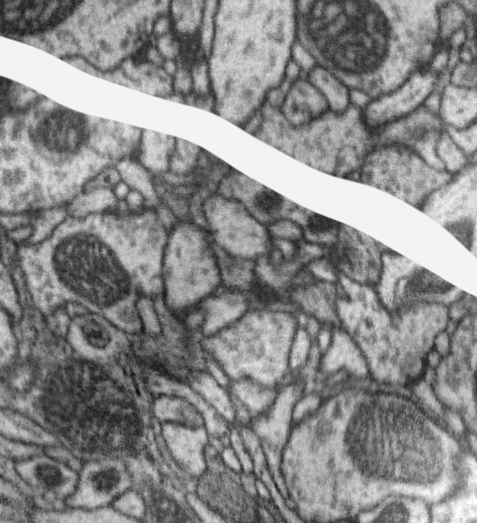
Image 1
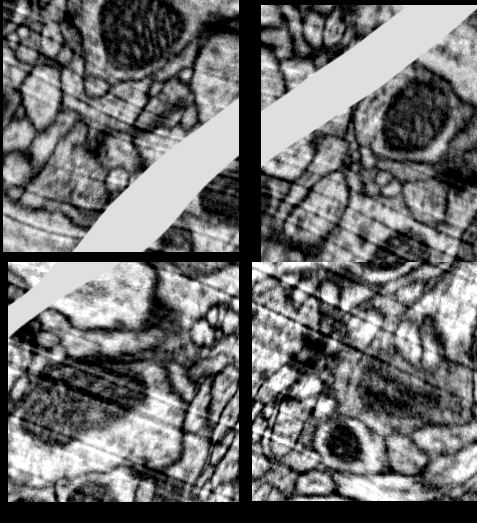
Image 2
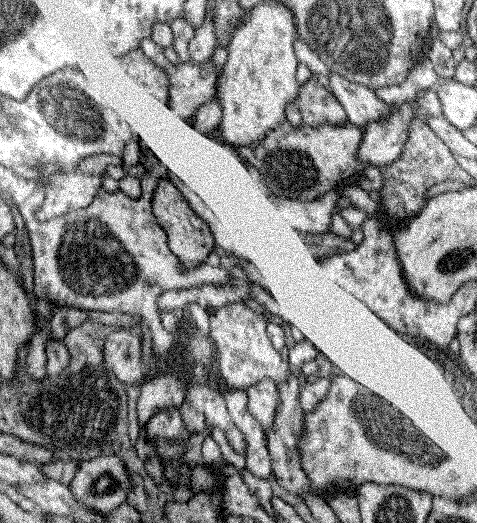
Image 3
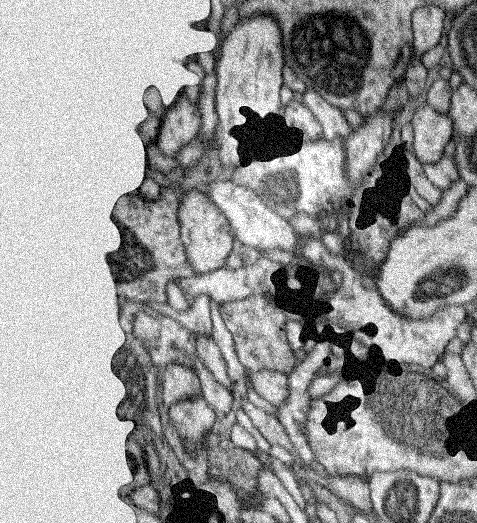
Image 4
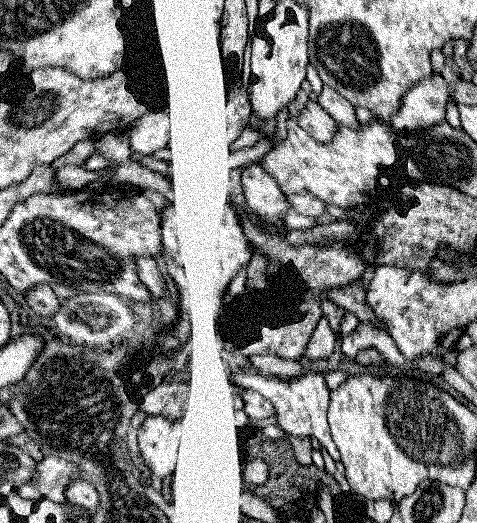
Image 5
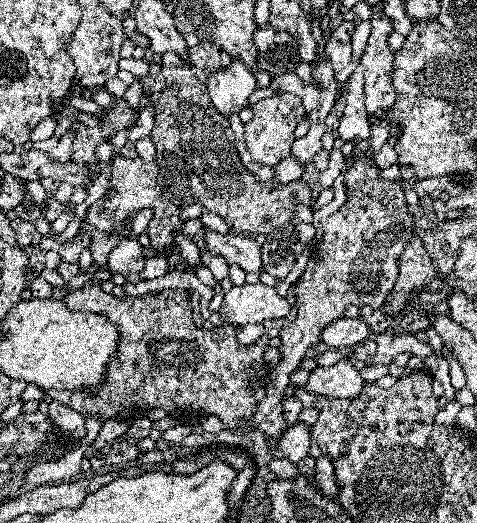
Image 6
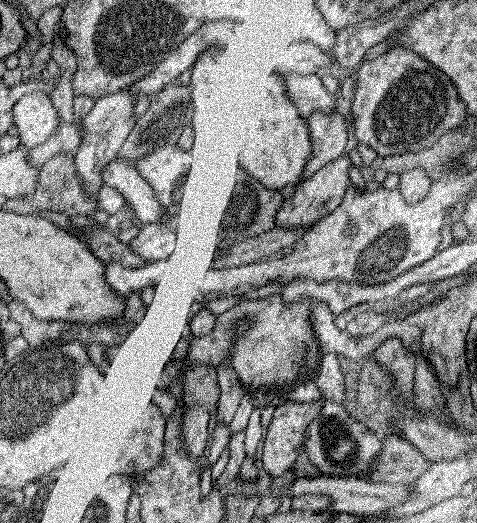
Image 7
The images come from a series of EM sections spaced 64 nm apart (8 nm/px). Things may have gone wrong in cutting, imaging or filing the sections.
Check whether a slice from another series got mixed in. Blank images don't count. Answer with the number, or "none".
6

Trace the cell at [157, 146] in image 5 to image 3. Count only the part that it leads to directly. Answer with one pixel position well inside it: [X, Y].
[193, 84]

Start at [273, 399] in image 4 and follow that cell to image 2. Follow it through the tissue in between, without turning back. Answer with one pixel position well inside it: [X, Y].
[224, 384]

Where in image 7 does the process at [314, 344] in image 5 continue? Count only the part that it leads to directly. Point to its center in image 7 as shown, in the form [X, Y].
[203, 321]

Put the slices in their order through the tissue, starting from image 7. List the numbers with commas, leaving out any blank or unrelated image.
7, 2, 3, 4, 1, 5

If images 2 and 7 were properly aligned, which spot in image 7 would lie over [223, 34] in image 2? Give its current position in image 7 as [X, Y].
[213, 37]

